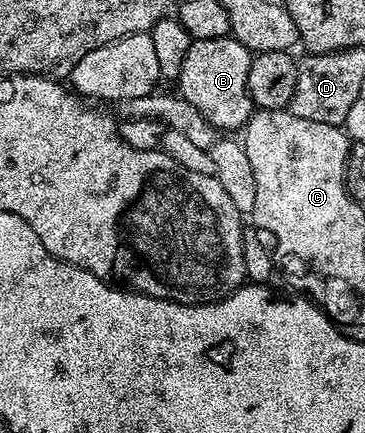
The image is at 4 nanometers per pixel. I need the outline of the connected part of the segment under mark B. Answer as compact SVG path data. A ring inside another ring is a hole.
M232 36L194 40L187 52L187 60L183 60L183 72L179 79L181 97L195 104L205 119L222 131L240 131L255 109L248 90L248 69L253 57L250 50Z

